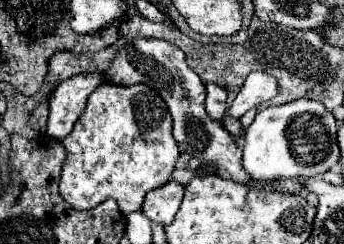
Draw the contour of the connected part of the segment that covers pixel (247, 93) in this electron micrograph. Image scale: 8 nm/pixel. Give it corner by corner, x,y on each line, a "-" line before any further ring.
250,72
238,96
234,98
232,106
228,108
228,114
234,118
240,118
244,112
272,100
276,94
278,94
278,82
276,78
272,78
272,74

